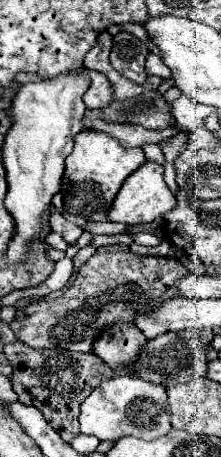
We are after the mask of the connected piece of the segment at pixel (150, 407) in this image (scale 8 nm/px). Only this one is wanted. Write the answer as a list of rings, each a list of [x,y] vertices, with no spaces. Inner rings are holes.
[[[115,375],[95,387],[93,393],[81,403],[79,423],[83,435],[93,435],[101,441],[117,441],[125,435],[133,435],[145,441],[157,439],[171,429],[165,387],[143,381],[135,375]]]

